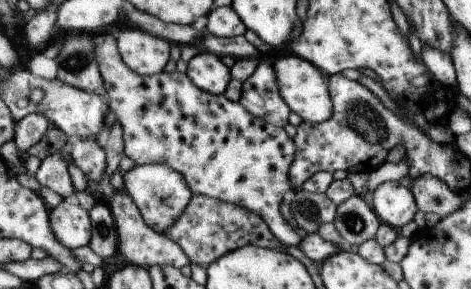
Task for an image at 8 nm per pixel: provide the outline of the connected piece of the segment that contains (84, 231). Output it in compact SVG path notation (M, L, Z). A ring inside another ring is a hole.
M73 199L61 201L50 210L50 223L58 241L68 249L89 245L93 237L90 212Z

